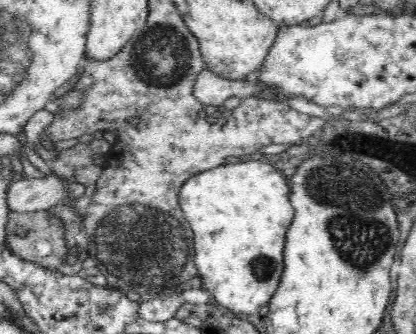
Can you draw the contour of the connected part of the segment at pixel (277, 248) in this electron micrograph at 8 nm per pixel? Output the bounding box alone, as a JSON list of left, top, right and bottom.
[179,160,295,317]

